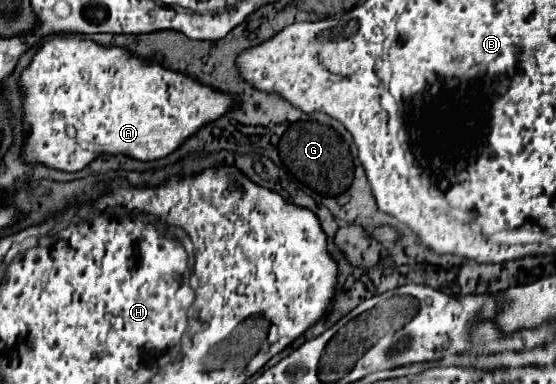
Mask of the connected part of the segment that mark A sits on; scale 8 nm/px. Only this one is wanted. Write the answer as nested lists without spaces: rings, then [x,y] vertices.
[[[58,36],[56,40],[44,42],[32,64],[24,70],[20,84],[24,92],[24,118],[30,124],[30,138],[22,150],[24,158],[68,172],[82,170],[104,152],[128,154],[136,160],[164,158],[202,128],[202,124],[216,120],[232,108],[228,94],[194,84],[188,76],[178,76],[162,68],[162,64],[142,64],[142,60],[134,60],[134,56],[122,48],[104,48],[91,39],[79,37]]]

